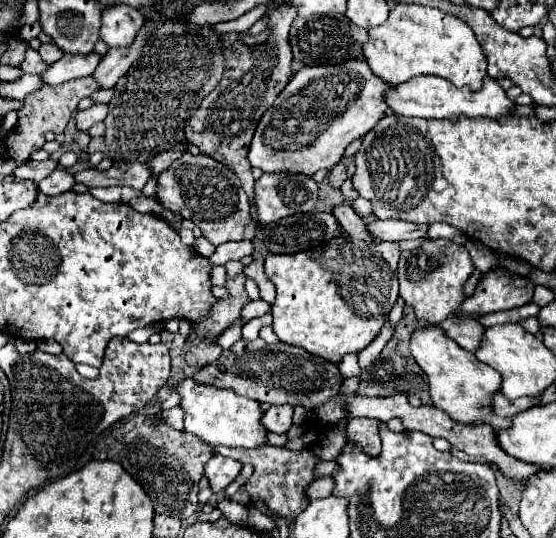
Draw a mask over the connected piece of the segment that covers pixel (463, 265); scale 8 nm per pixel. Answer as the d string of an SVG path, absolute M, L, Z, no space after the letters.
M427 239L415 251L403 251L399 259L399 295L415 309L419 321L431 325L447 319L463 303L463 283L469 279L473 263L469 251L449 239Z

